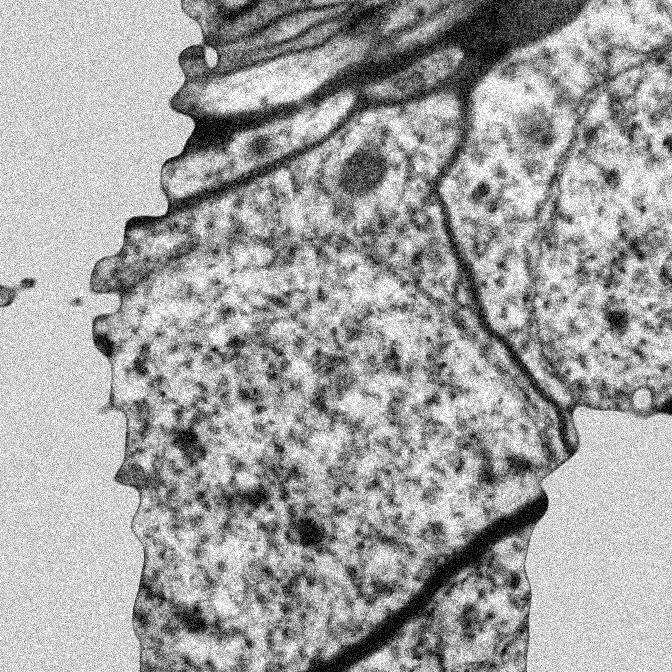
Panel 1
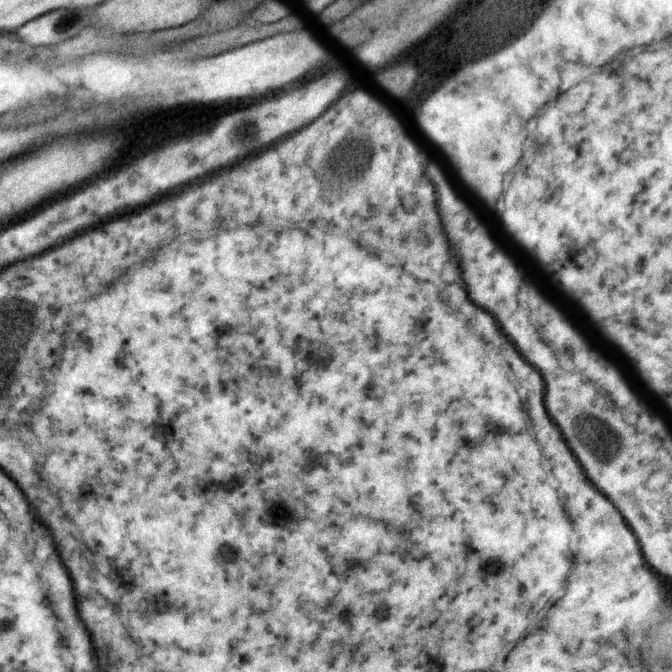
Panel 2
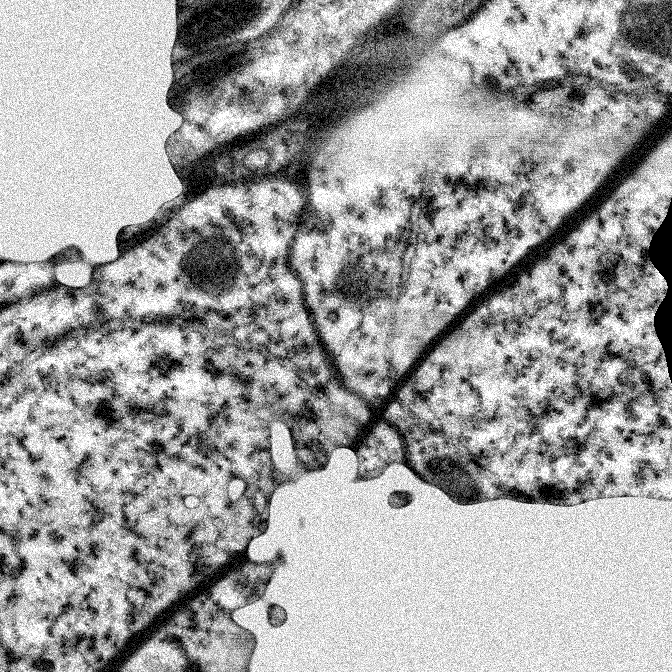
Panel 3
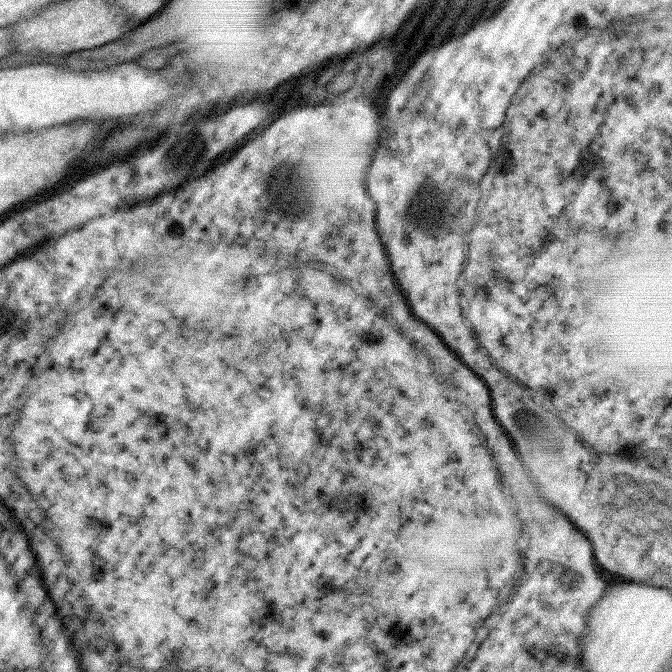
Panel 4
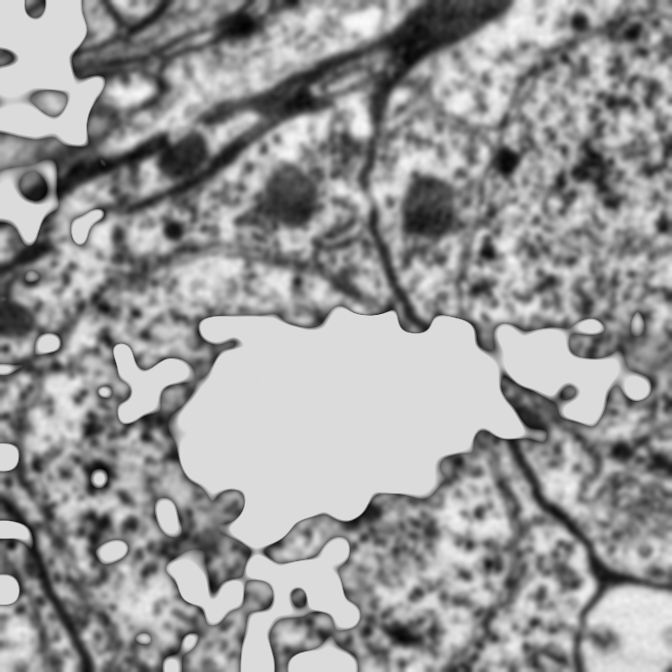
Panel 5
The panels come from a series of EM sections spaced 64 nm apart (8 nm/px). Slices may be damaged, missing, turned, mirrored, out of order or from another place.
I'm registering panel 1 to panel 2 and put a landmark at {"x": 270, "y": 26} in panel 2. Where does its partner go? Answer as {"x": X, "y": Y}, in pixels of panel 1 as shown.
{"x": 280, "y": 44}

